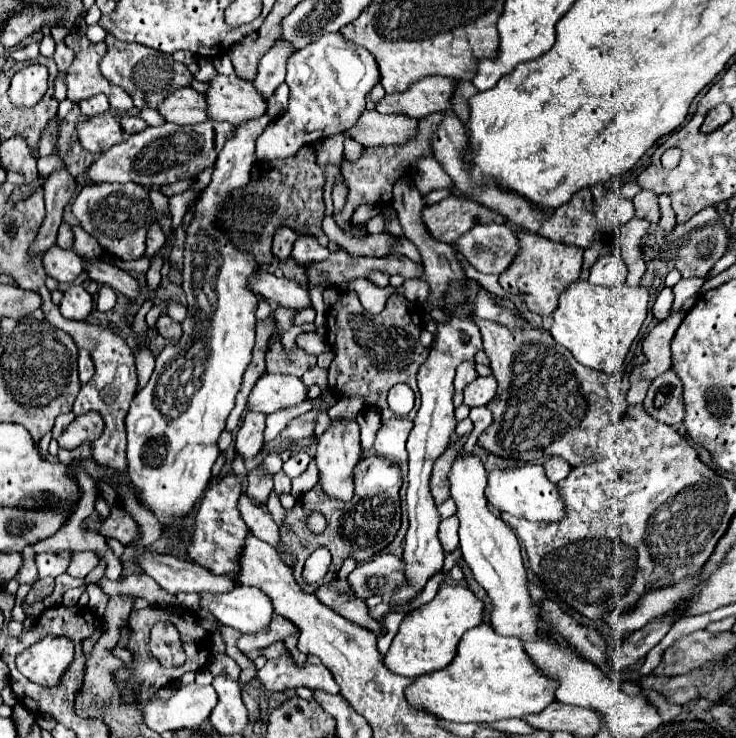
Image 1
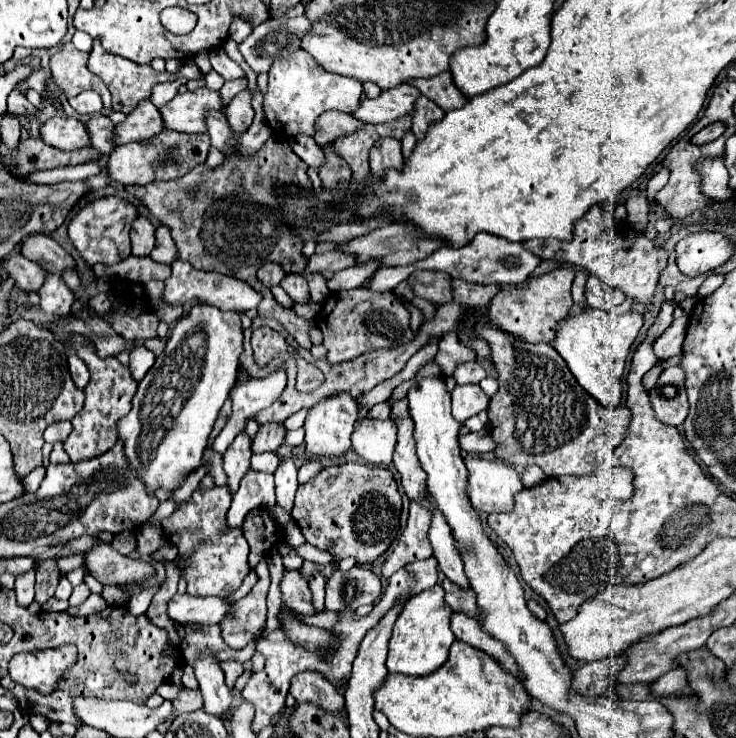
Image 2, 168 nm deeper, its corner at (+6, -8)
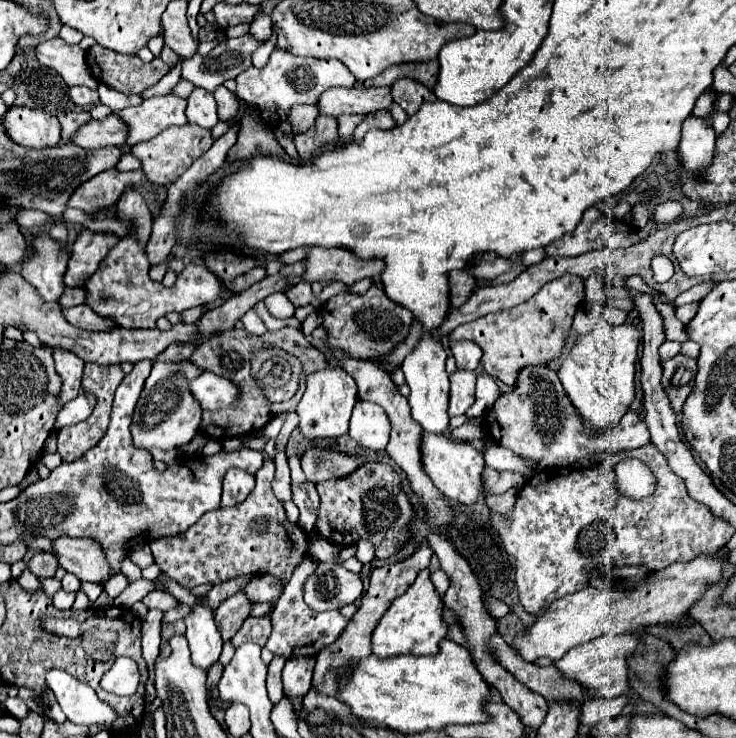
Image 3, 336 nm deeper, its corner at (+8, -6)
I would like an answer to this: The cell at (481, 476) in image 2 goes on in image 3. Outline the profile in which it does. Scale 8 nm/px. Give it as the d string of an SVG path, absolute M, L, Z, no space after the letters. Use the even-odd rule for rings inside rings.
M423 433L423 437L429 437L429 461L423 459L423 469L435 481L435 487L439 487L441 493L445 493L449 499L459 501L463 505L471 505L477 501L479 495L483 495L481 487L481 469L485 467L481 451L471 447L467 441L451 441L449 435L431 435Z

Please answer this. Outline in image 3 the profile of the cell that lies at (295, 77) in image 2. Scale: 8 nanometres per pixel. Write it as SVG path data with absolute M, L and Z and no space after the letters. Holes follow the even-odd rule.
M275 49L263 69L249 67L235 77L237 97L247 101L257 109L279 109L287 113L293 105L315 105L319 95L331 87L353 87L355 77L351 71L337 59L315 59L315 57L297 57L283 49Z

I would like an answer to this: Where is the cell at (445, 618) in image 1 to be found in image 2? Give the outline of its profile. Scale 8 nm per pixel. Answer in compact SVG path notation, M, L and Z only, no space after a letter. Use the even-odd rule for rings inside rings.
M435 585L431 589L421 591L417 597L411 597L393 627L389 655L385 661L387 671L413 677L437 671L447 661L449 649L455 641L455 635L451 631L451 617L453 609L445 603L445 591L441 585Z

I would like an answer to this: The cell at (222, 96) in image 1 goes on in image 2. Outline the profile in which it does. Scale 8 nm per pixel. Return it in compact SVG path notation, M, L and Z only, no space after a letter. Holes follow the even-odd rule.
M199 87L195 91L177 93L167 105L161 107L165 127L183 133L205 133L205 113L217 109L225 113L227 105L221 101L219 91Z

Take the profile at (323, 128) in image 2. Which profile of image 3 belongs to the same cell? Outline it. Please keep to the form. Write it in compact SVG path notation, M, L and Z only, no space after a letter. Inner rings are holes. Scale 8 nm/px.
M299 105L299 107L291 107L291 111L285 115L285 119L291 125L291 129L297 133L297 131L307 131L315 123L317 115L319 115L317 107Z

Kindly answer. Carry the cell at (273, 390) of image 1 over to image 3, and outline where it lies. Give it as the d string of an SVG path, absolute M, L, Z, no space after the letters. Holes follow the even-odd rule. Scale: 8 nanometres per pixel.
M203 371L203 375L193 379L189 391L195 395L201 409L231 407L239 395L239 389L229 379L219 377L211 371Z

